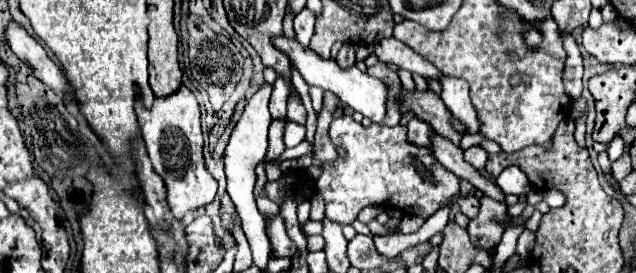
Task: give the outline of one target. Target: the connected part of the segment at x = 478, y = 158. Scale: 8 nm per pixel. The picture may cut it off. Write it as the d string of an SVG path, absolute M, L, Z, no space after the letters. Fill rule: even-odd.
M471 146L465 150L465 160L477 168L477 170L483 170L485 168L485 162L487 162L487 152L481 148L481 146Z

